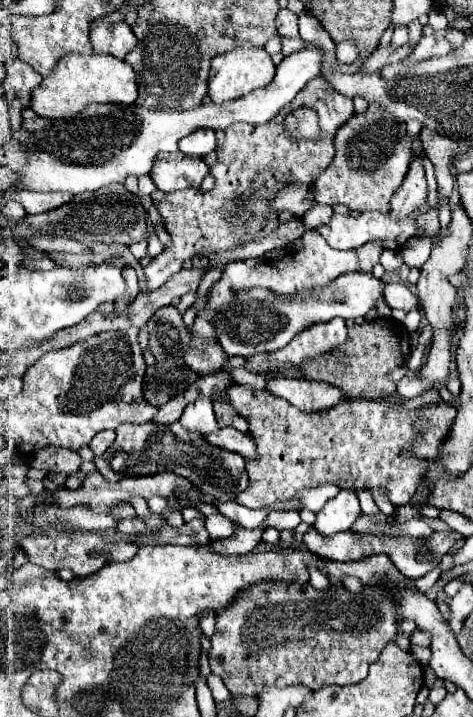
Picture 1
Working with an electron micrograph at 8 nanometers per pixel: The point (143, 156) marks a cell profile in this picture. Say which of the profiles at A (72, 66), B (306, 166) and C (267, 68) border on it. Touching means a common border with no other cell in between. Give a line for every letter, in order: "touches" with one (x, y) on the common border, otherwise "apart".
A: touches (87, 106)
B: touches (305, 84)
C: touches (249, 92)

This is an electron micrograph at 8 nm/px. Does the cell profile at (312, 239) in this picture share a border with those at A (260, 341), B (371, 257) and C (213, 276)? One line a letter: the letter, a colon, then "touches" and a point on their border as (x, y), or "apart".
A: touches (273, 293)
B: touches (357, 259)
C: touches (216, 281)

